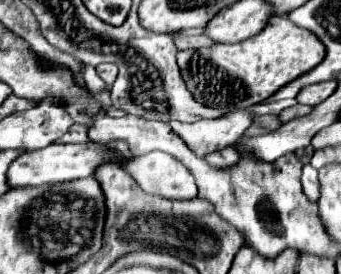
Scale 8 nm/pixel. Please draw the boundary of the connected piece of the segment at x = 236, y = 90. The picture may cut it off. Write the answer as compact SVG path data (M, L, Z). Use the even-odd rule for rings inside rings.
M272 16L260 34L244 42L178 52L178 66L186 88L200 104L248 108L270 98L278 88L300 74L312 70L322 62L324 54L324 44L310 30L294 26L286 16Z

